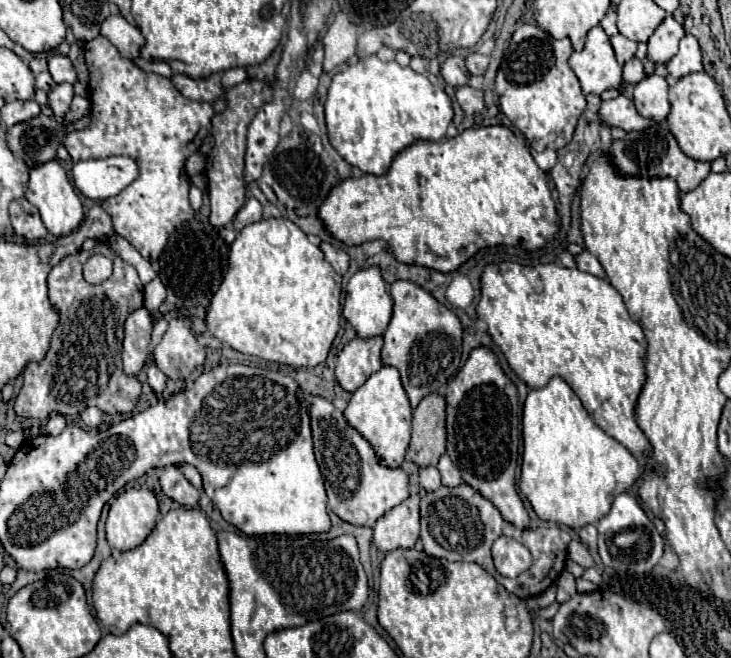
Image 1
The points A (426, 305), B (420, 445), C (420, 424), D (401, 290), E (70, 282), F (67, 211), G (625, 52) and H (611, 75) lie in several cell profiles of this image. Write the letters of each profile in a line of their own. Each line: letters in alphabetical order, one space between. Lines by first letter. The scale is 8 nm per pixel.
A D
B C
E
F
G
H

